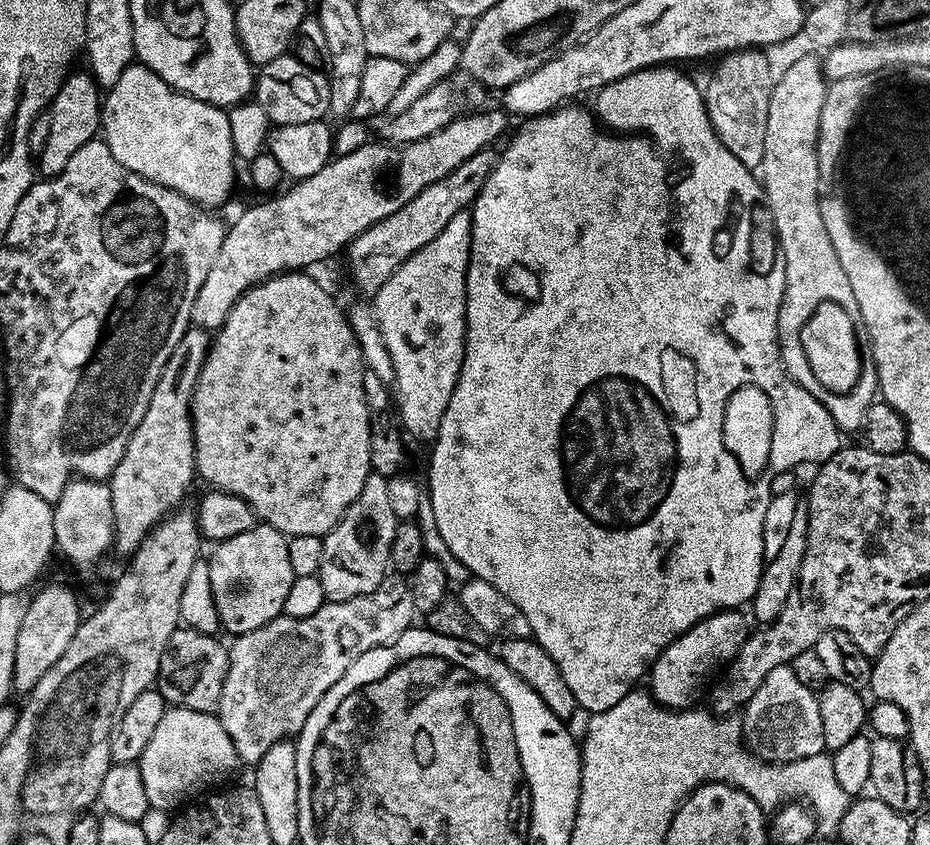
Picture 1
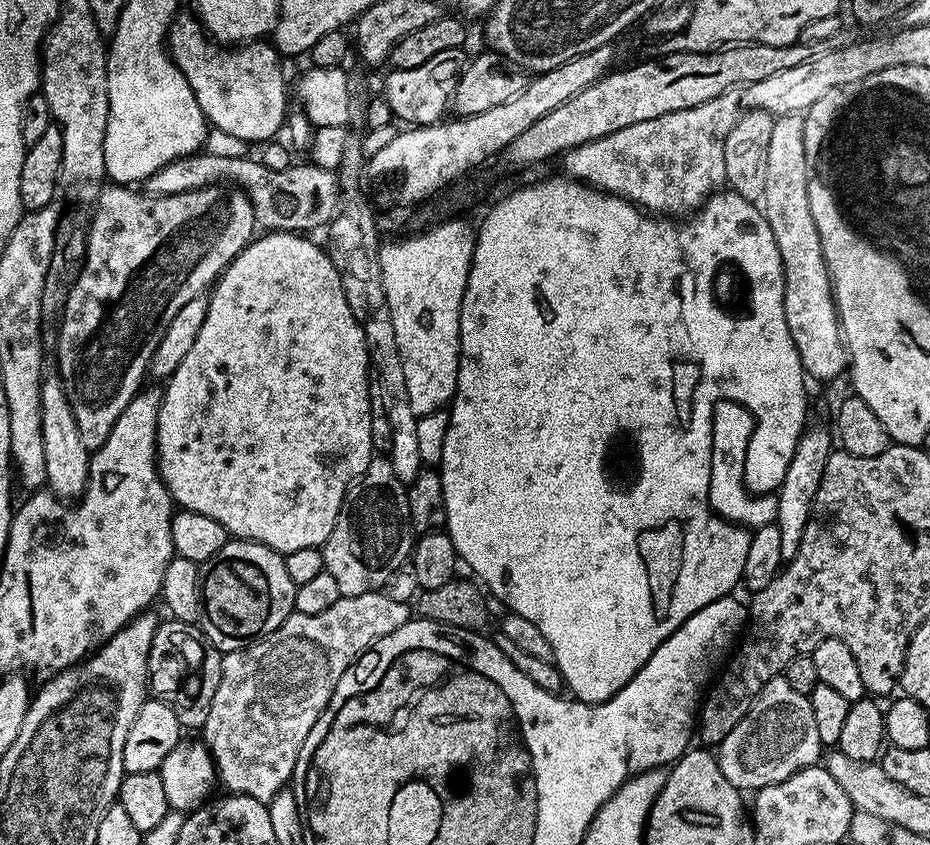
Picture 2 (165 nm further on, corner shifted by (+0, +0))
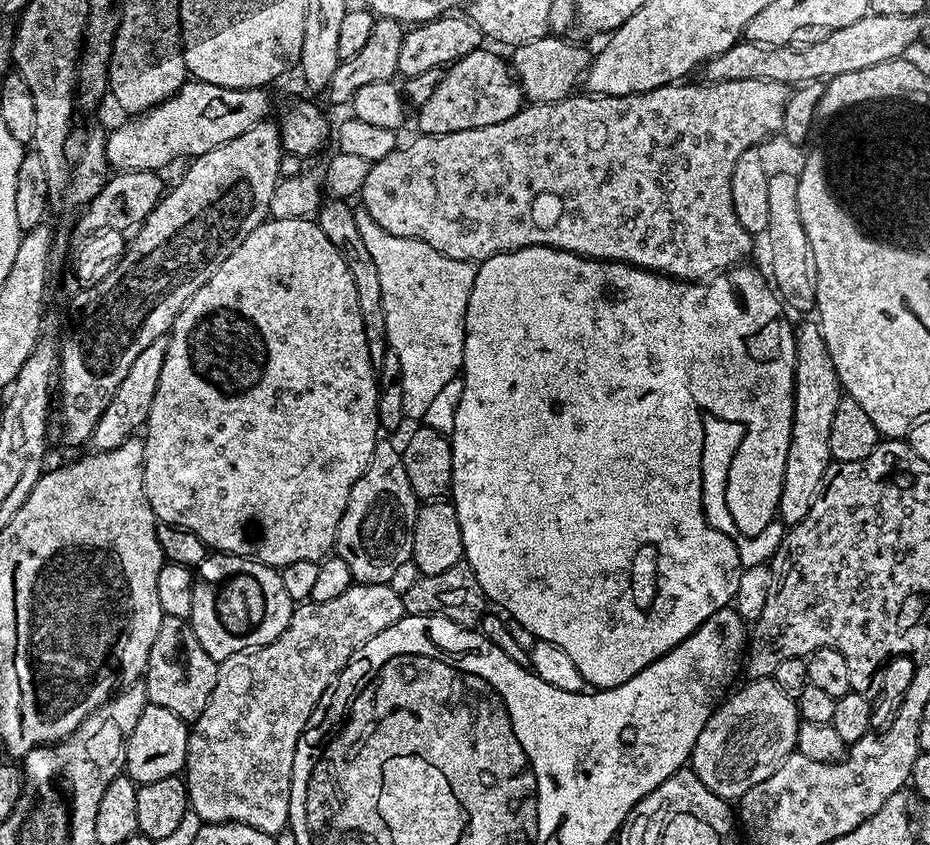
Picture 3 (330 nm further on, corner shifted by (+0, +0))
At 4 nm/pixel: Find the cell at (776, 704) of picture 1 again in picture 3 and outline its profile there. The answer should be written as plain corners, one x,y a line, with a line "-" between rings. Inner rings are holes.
771,678
749,679
747,683
745,688
738,689
736,693
733,691
713,711
702,734
698,734
698,742
690,757
690,767
698,774
698,778
706,782
710,791
729,802
744,796
746,790
750,790
750,786
758,786
758,782
770,778
770,774
774,774
776,767
796,751
796,739
802,723
800,711
796,709
795,699
788,696
786,690
782,690
782,686
778,686
775,680

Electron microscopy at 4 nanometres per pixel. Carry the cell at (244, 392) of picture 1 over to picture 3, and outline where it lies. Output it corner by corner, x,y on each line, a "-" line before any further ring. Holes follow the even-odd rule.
269,218
246,234
246,242
242,242
242,246
238,246
238,250
234,250
234,254
230,254
214,274
210,274
206,286
202,286
202,290
198,290
198,294
194,294
194,298
190,298
176,315
167,337
162,378
158,378
154,406
150,406
146,431
142,436
146,498
157,521
198,534
198,538
217,553
250,556
277,570
290,562
319,561
336,543
338,522
342,522
346,502
350,502
350,490
366,470
381,431
376,393
378,372
372,367
370,350
367,349
358,308
358,286
354,286
354,277
350,275
346,262
342,262
342,254
334,250
330,238
322,234
315,219

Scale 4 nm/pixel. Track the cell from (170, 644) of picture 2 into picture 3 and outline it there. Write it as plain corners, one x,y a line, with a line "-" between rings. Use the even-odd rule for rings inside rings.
165,616
158,630
158,638
154,638
154,646
150,646
146,669
148,699
178,714
182,721
195,722
202,710
206,710
206,702
210,702
210,694
216,685
217,667
217,661
206,654
188,620

